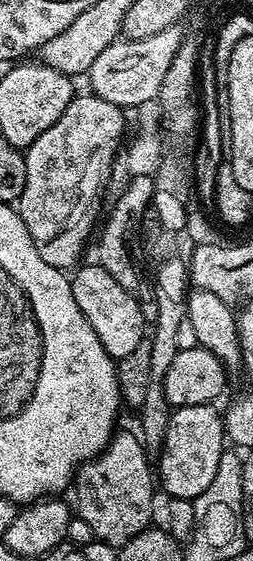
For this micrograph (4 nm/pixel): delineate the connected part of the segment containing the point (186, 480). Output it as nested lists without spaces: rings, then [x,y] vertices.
[[[213,404],[178,406],[170,413],[167,436],[155,462],[155,474],[159,486],[172,498],[198,498],[215,480],[221,457],[227,452],[225,419],[220,409]]]

